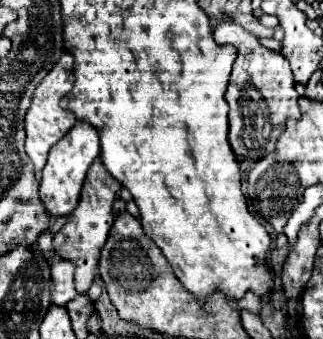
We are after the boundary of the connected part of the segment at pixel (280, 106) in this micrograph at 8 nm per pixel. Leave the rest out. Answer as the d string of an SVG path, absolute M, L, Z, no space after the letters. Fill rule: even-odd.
M228 19L216 27L214 41L218 45L234 45L238 53L226 91L226 101L230 105L228 141L240 159L262 159L272 153L286 121L300 119L298 93L294 89L290 65L284 61L284 55L262 47L256 37Z

